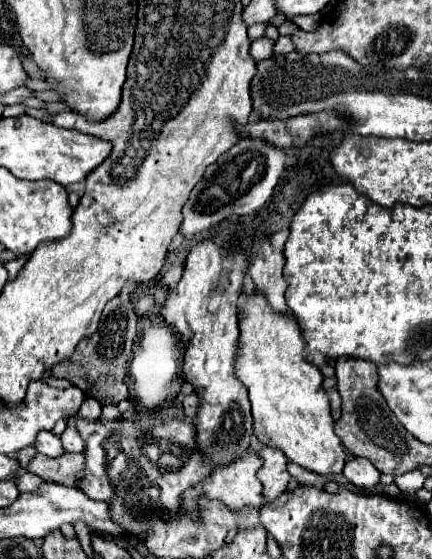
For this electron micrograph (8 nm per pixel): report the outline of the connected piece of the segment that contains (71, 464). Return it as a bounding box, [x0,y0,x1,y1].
[28,452,84,486]

